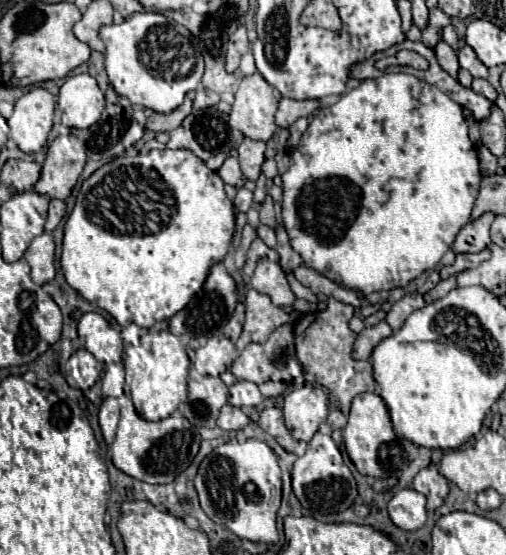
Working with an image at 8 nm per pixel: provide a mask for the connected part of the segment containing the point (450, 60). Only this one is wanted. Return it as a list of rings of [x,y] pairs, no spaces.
[[[440,41],[434,51],[436,51],[436,57],[438,57],[440,67],[442,67],[446,73],[450,73],[454,79],[458,79],[458,69],[460,69],[460,65],[458,65],[456,51],[454,51],[450,45],[446,45],[444,41]]]

